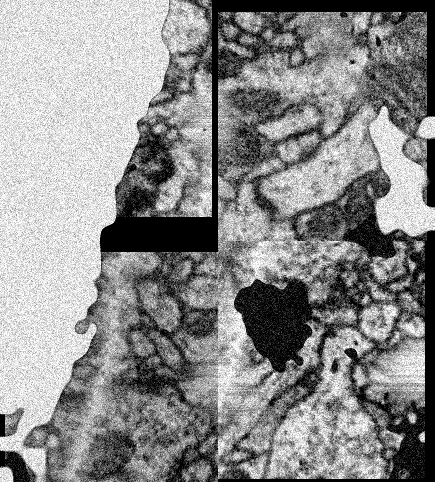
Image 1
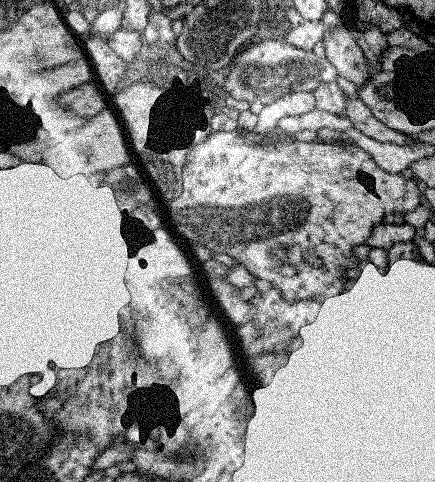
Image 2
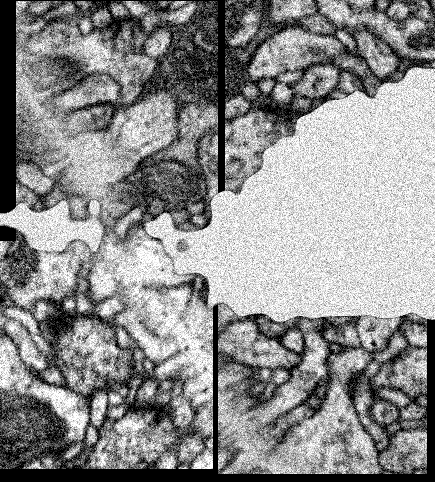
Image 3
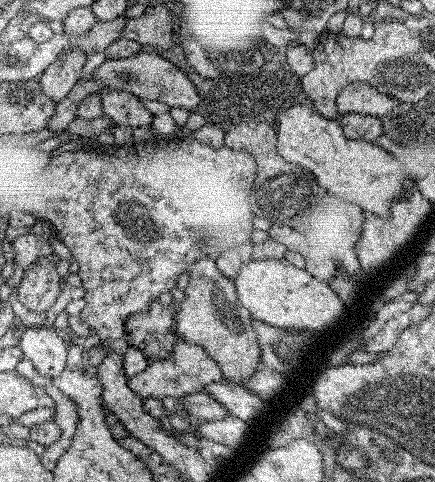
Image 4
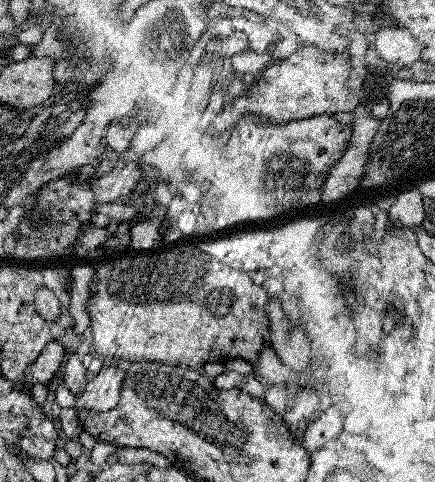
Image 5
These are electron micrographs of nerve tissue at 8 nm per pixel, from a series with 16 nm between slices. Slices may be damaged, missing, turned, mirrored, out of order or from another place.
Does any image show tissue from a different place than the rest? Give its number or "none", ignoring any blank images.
5

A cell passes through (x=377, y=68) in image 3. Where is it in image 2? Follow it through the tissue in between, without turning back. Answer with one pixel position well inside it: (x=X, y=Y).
(x=341, y=50)

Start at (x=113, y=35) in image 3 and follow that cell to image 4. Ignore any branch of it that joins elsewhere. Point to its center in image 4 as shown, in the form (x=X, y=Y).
(x=393, y=62)

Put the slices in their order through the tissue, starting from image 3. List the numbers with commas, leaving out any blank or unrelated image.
3, 4, 1, 2

